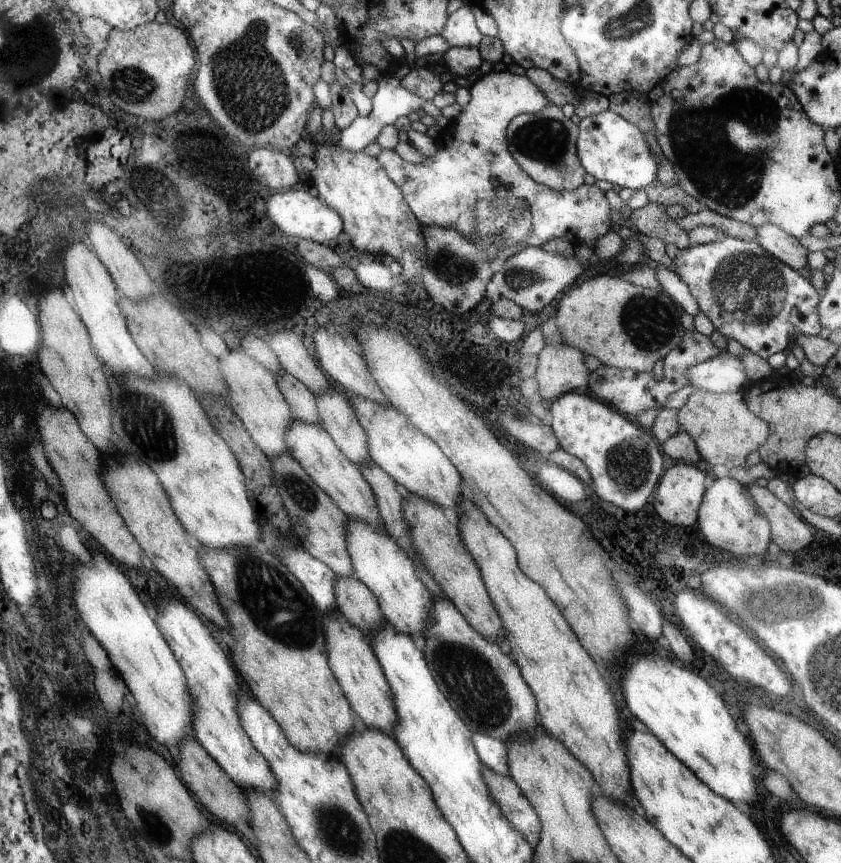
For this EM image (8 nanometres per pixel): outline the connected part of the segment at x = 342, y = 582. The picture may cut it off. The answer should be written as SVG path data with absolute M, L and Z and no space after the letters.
M336 575L334 590L338 610L362 630L364 636L386 624L378 599L363 582L355 577Z

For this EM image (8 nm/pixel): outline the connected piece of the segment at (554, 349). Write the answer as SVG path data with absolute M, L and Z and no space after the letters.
M562 342L546 345L537 355L537 394L547 406L569 392L588 393L590 370L580 349Z

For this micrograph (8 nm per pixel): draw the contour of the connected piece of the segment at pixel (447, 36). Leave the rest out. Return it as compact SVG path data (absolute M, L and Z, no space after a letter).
M466 5L449 16L442 36L451 47L478 47L483 35L476 25L472 6Z

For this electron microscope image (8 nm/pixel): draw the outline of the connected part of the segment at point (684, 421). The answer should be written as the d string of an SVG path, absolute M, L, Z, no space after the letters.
M692 392L685 404L676 410L676 422L680 431L692 436L700 458L711 464L711 466L722 464L728 469L741 468L750 452L756 452L764 442L769 441L769 424L749 410L748 404L745 402L744 393L741 392Z

